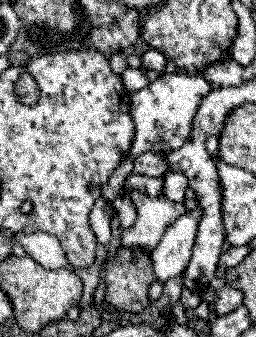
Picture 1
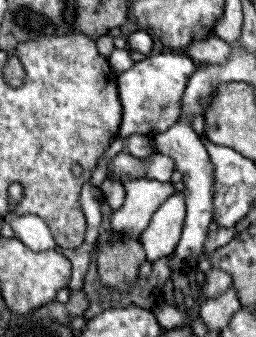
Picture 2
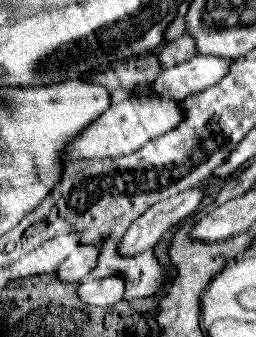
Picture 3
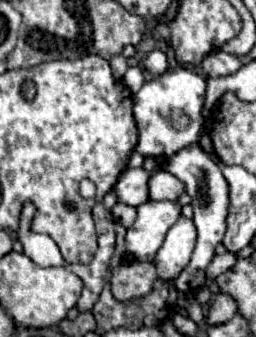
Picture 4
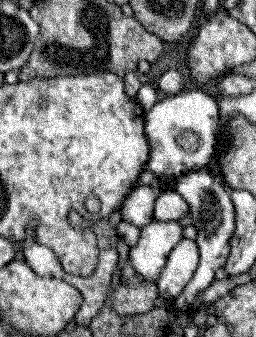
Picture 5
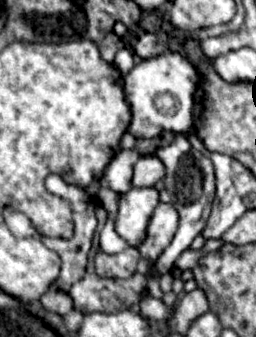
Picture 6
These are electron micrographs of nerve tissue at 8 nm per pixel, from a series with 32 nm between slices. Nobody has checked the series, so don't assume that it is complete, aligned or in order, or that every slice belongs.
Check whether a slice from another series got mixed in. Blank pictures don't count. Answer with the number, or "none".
3

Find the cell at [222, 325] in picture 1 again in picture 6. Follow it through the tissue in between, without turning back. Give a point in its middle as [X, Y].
[205, 332]

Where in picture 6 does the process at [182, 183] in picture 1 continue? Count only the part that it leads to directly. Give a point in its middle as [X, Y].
[150, 171]

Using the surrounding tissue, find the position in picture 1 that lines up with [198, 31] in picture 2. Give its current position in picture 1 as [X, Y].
[212, 51]

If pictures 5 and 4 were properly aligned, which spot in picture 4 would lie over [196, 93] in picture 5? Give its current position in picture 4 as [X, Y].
[182, 72]

